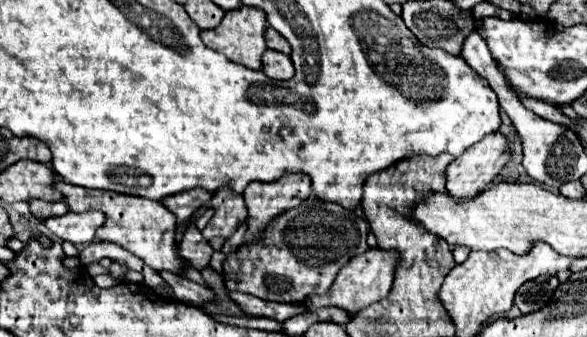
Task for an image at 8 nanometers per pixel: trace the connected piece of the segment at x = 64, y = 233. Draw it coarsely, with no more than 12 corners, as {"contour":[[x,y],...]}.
{"contour":[[67,212],[45,226],[73,244],[93,242],[105,214]]}

